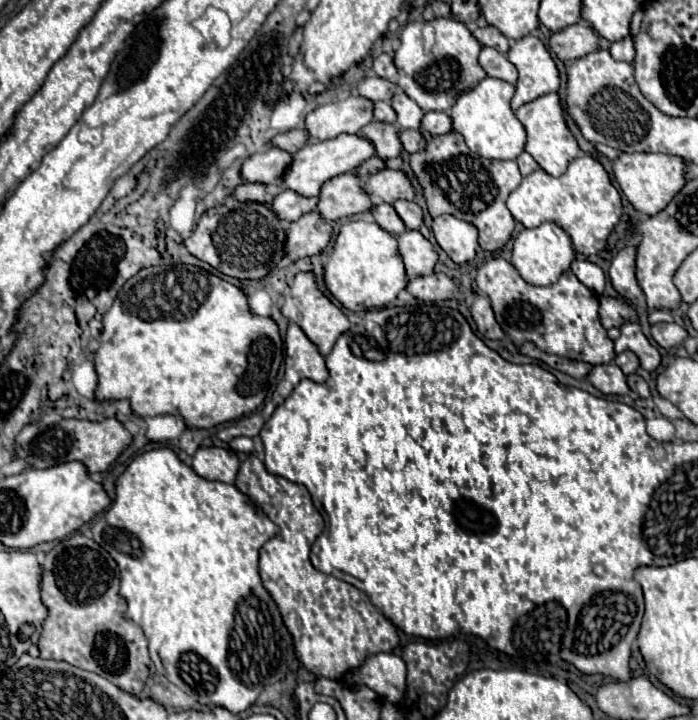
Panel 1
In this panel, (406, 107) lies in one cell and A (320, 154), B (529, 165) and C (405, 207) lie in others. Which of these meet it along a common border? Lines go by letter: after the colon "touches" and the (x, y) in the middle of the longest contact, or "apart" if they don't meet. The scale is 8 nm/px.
A: apart
B: apart
C: apart

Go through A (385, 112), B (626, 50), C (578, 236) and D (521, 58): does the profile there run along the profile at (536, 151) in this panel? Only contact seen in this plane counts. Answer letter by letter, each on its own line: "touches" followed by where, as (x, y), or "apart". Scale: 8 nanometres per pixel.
A: apart
B: apart
C: touches (563, 172)
D: touches (535, 99)

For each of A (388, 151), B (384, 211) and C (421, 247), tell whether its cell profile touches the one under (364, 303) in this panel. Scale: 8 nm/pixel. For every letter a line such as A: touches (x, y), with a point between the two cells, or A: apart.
A: apart
B: touches (379, 225)
C: touches (401, 258)

